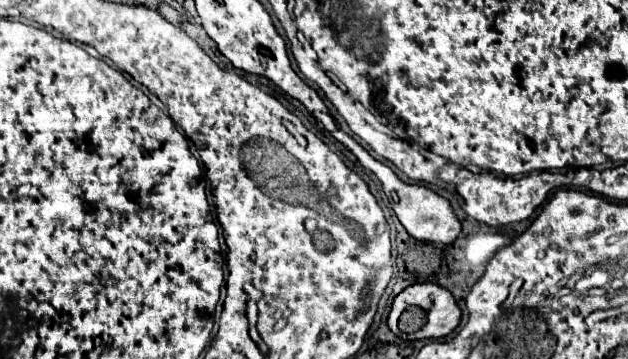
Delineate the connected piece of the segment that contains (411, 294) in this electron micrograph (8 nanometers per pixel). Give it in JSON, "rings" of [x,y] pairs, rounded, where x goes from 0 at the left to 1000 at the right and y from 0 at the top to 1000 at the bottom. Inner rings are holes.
{"rings":[[[661,788],[661,794],[651,794],[648,805],[642,805],[629,833],[626,833],[626,855],[623,855],[623,872],[619,872],[619,889],[616,889],[616,905],[619,916],[635,939],[635,944],[645,944],[645,950],[661,950],[661,944],[702,944],[702,939],[712,939],[734,894],[734,861],[728,855],[721,822],[693,794],[693,788]],[[651,850],[661,850],[661,855],[670,855],[677,872],[680,872],[680,900],[664,922],[664,928],[639,928],[632,916],[632,894],[639,883],[639,872],[651,855]]]}

